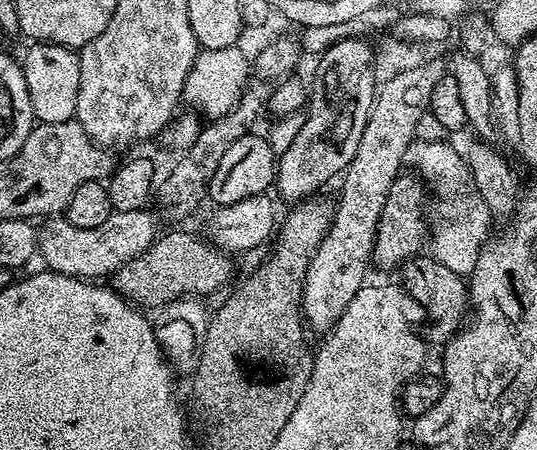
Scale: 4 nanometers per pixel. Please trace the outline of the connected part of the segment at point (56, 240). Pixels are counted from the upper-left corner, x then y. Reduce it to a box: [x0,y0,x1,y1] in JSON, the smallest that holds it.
[37,210,161,278]

